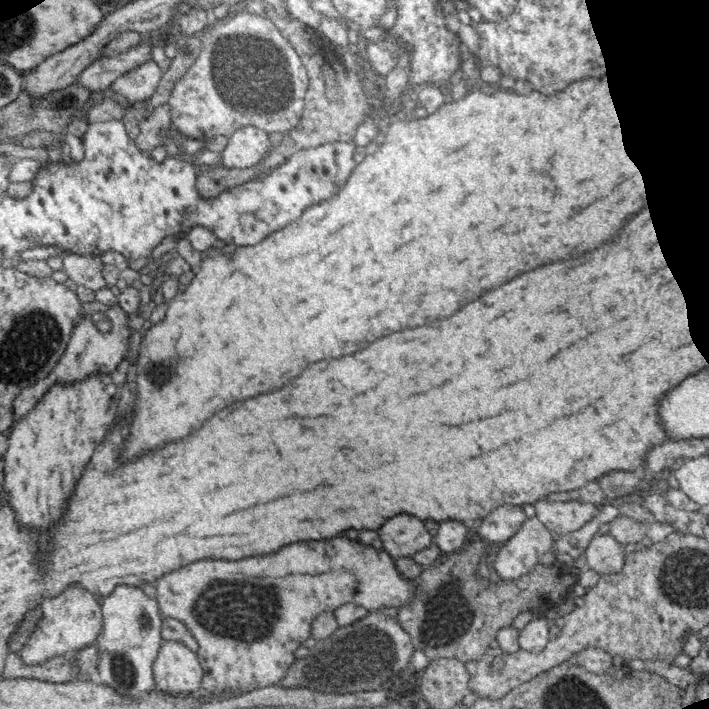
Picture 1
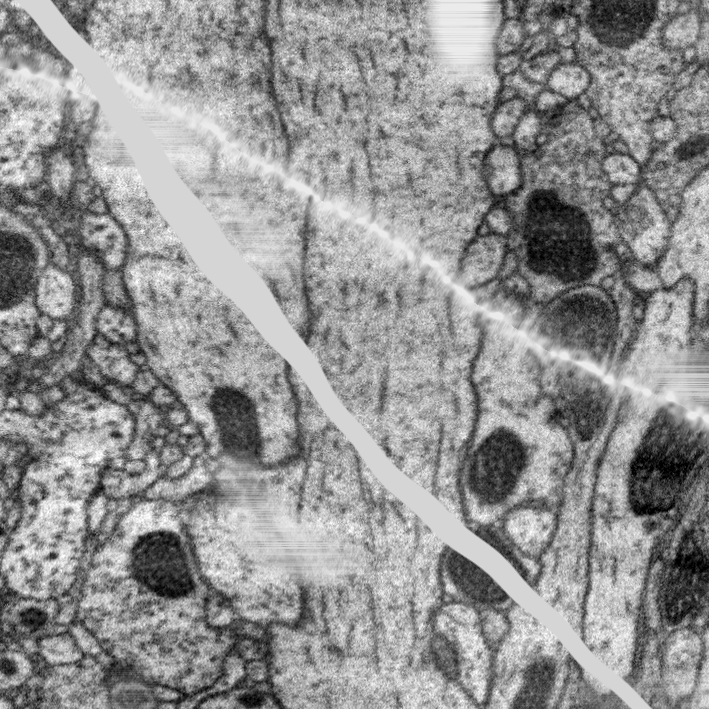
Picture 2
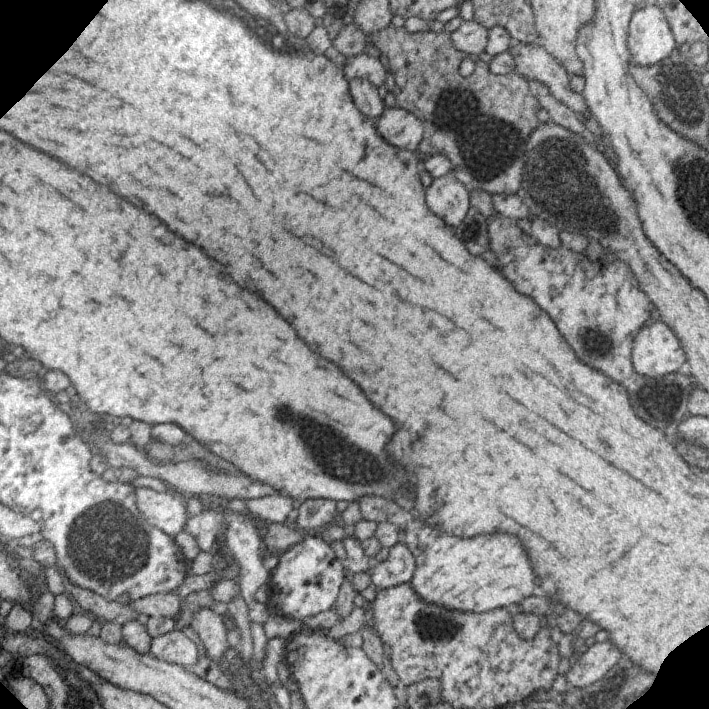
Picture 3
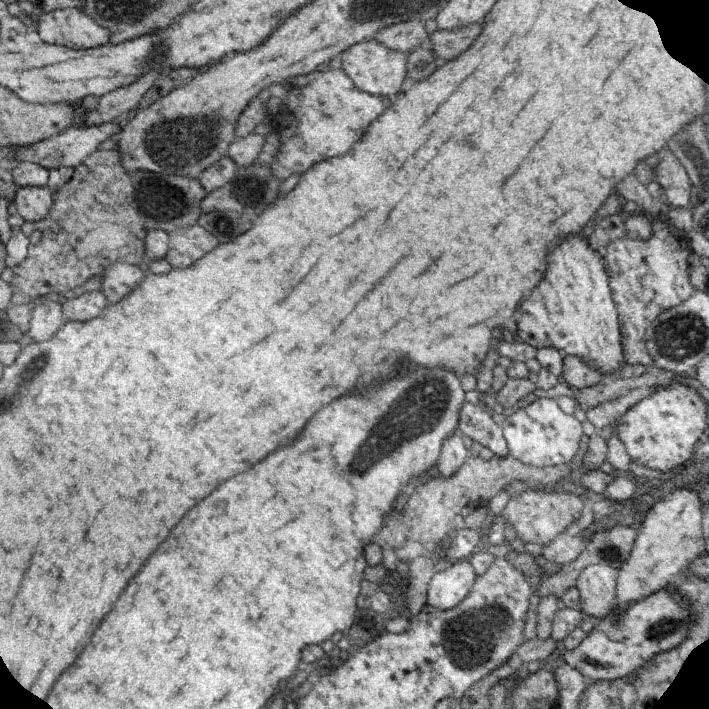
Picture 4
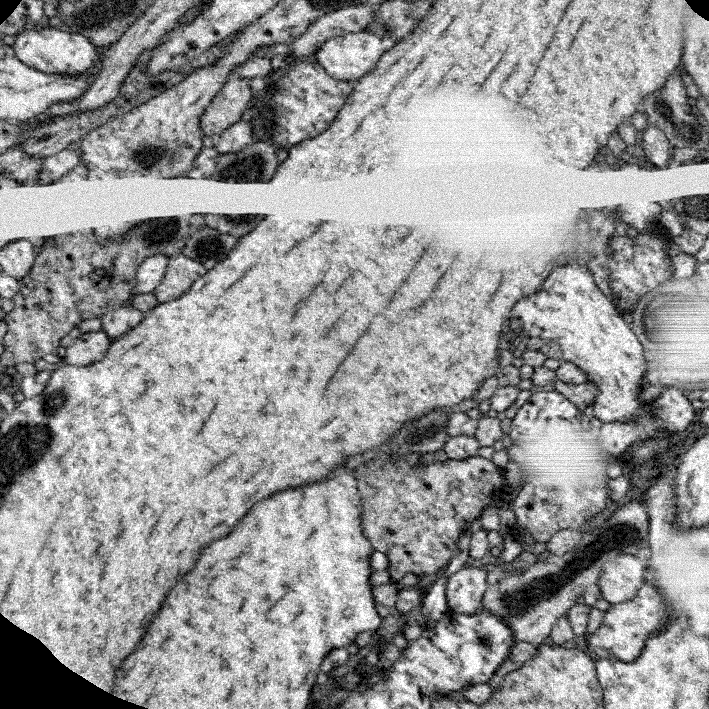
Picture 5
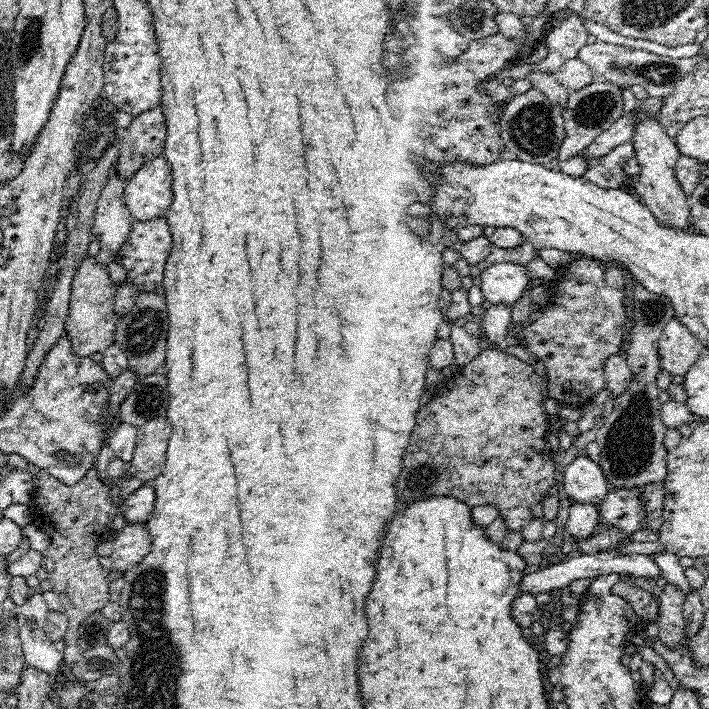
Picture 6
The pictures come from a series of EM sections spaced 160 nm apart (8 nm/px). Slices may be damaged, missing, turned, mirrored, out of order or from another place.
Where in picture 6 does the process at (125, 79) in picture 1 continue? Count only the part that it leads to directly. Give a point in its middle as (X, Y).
(678, 349)

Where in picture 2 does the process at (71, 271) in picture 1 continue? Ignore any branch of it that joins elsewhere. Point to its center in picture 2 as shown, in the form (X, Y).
(116, 484)

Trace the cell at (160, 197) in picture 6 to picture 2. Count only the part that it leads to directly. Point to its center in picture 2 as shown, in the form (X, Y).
(531, 529)

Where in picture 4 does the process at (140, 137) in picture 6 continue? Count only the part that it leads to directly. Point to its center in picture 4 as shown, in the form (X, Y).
(446, 45)

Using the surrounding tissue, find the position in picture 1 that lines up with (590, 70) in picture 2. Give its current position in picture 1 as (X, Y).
(622, 577)

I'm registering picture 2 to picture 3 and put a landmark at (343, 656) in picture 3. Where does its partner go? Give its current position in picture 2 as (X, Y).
(74, 504)

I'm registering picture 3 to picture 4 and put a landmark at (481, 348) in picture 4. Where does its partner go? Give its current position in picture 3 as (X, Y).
(388, 499)

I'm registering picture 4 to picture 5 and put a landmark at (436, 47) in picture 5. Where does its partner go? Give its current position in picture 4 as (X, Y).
(467, 75)

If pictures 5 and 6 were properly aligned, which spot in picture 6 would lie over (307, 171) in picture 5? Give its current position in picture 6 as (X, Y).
(192, 299)

